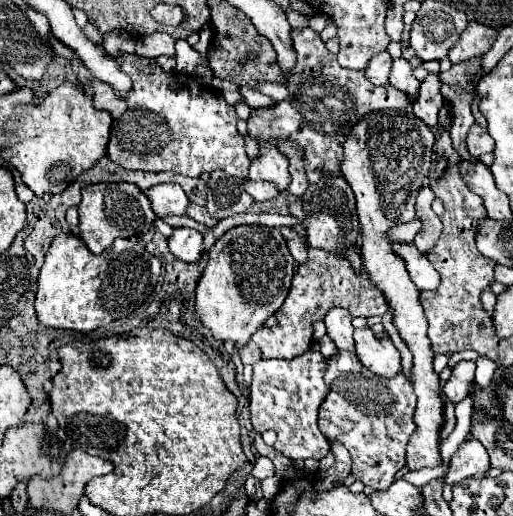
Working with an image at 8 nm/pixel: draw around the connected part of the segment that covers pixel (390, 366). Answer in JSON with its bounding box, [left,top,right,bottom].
[355,329,401,377]

